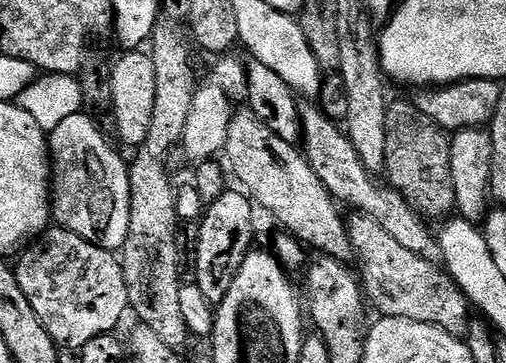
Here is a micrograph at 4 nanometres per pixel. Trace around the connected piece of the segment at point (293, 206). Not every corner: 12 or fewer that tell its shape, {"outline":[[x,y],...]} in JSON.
{"outline":[[248,107],[224,157],[303,246],[351,260],[347,218],[297,144]]}

